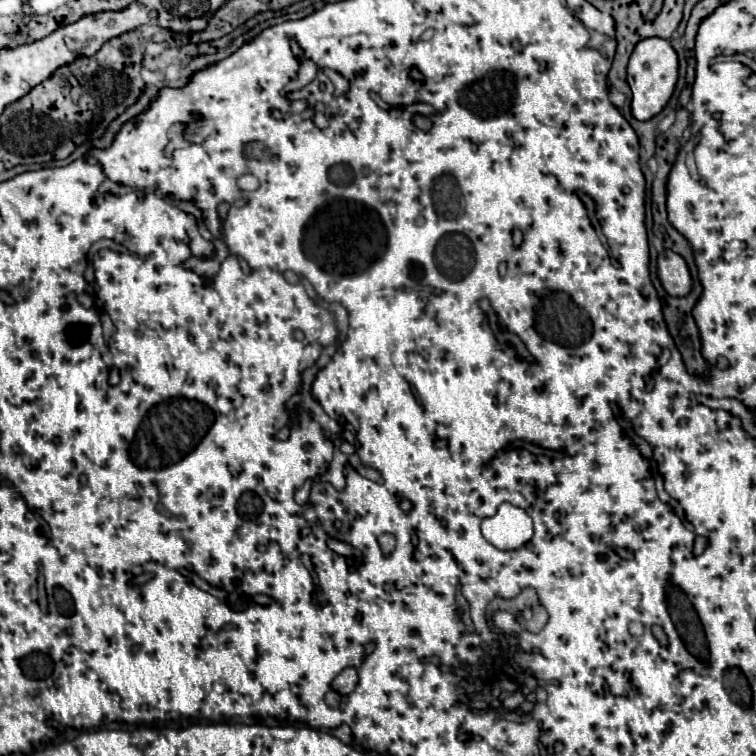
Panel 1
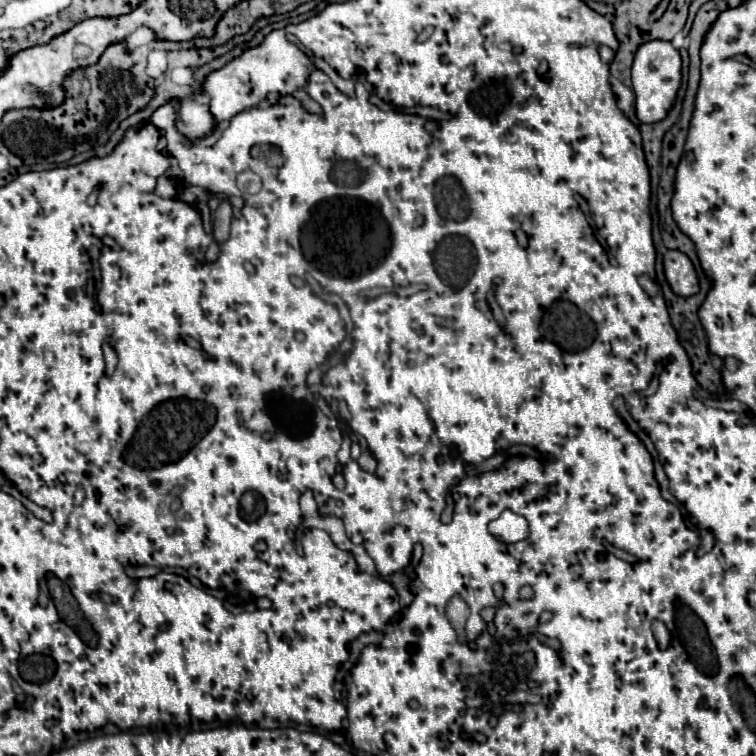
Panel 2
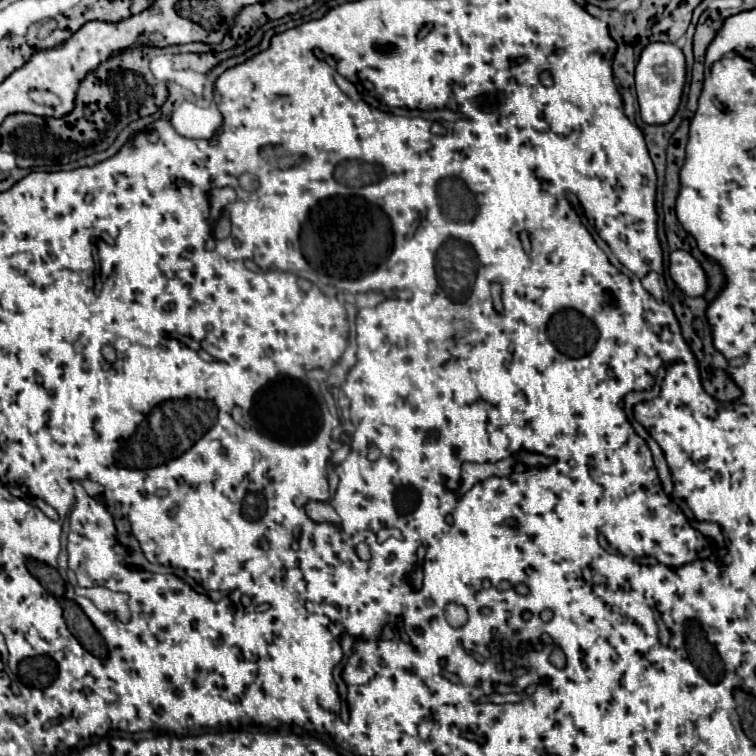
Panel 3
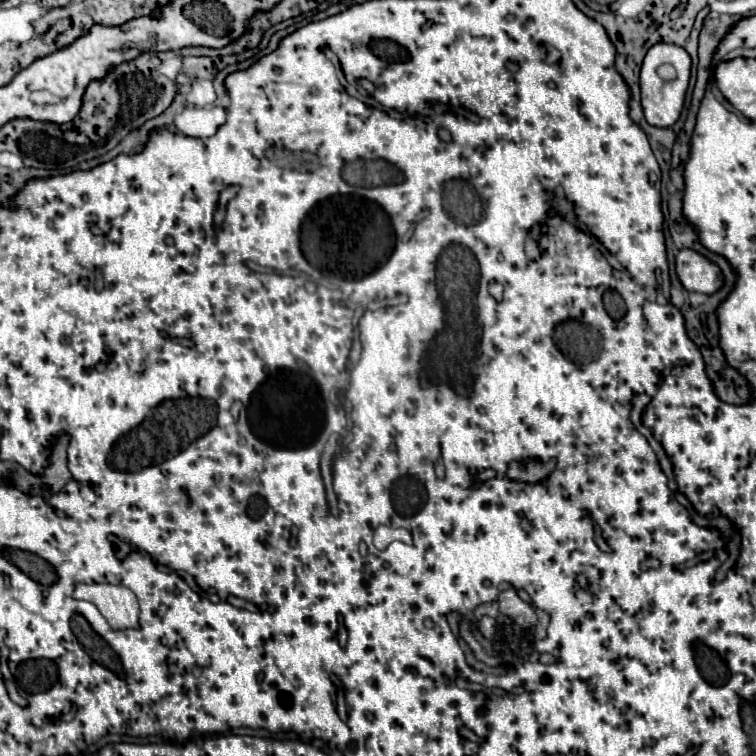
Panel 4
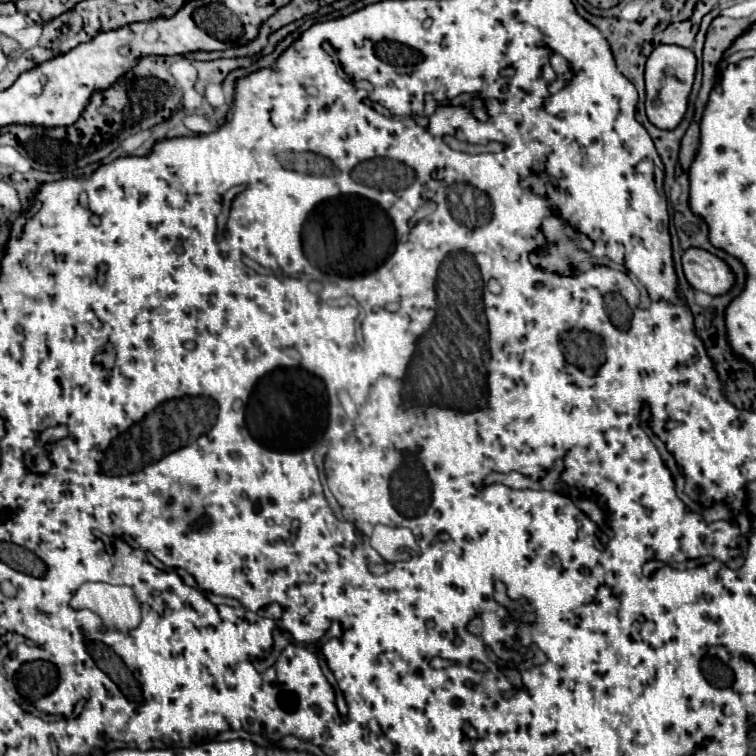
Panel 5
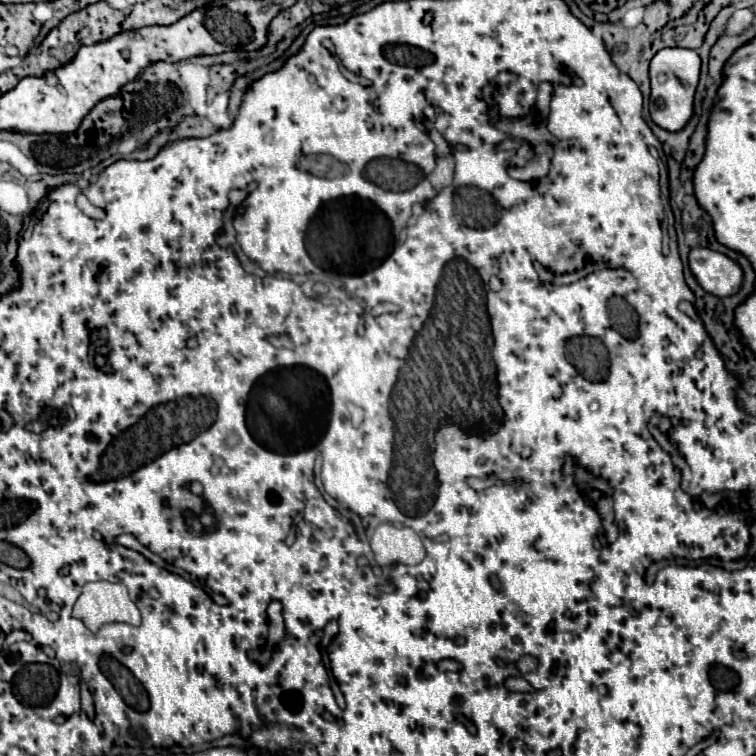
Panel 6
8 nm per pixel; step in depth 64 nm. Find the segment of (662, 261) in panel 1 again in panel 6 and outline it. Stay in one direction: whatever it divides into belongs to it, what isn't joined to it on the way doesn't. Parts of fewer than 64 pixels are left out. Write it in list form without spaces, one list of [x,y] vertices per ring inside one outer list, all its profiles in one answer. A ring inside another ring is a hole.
[[[692,248],[690,270],[702,288],[714,296],[732,296],[744,282],[744,272],[732,258],[710,248]]]

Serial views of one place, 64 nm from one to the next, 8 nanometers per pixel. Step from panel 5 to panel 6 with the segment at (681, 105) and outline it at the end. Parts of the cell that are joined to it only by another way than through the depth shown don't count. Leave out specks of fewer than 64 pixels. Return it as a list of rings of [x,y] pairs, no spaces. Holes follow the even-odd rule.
[[[664,48],[650,64],[652,96],[650,96],[650,116],[652,120],[670,132],[680,132],[694,114],[694,94],[700,80],[702,60],[694,50],[686,48]]]

